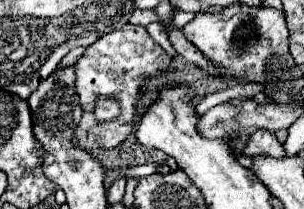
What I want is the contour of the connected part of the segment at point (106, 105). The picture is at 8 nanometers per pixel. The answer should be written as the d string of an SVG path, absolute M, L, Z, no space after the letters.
M100 98L98 106L96 106L96 118L108 120L108 118L116 118L116 116L118 116L118 104L116 104L116 100Z

